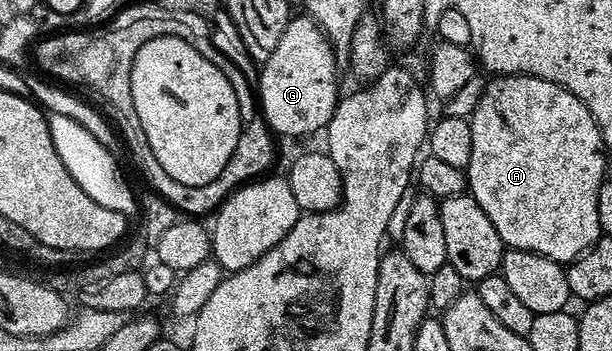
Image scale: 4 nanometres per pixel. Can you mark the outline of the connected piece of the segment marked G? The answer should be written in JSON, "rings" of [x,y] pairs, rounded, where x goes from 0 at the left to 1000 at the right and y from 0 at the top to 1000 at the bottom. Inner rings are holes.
{"rings":[[[505,46],[475,48],[467,66],[464,91],[458,103],[458,125],[438,160],[435,177],[426,179],[425,208],[418,225],[418,279],[425,293],[425,325],[436,359],[449,385],[469,382],[474,393],[487,393],[492,382],[513,382],[531,373],[542,342],[546,311],[552,302],[556,259],[552,259],[552,199],[546,140],[533,97],[518,63]]]}

